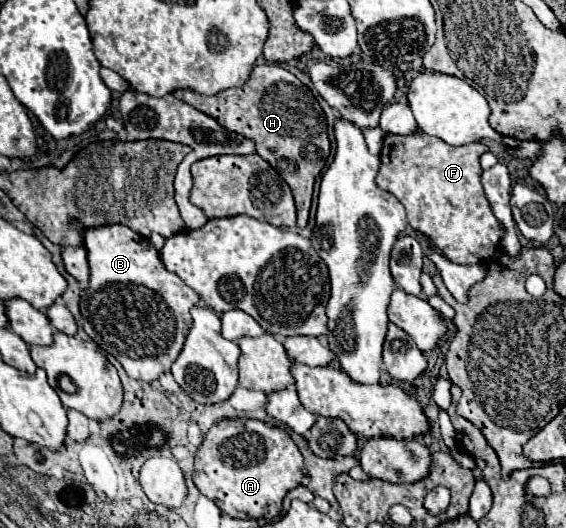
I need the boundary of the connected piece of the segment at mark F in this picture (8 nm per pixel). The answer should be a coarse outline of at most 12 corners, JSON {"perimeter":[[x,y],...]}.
{"perimeter":[[385,136],[377,184],[451,262],[505,236],[481,142]]}

